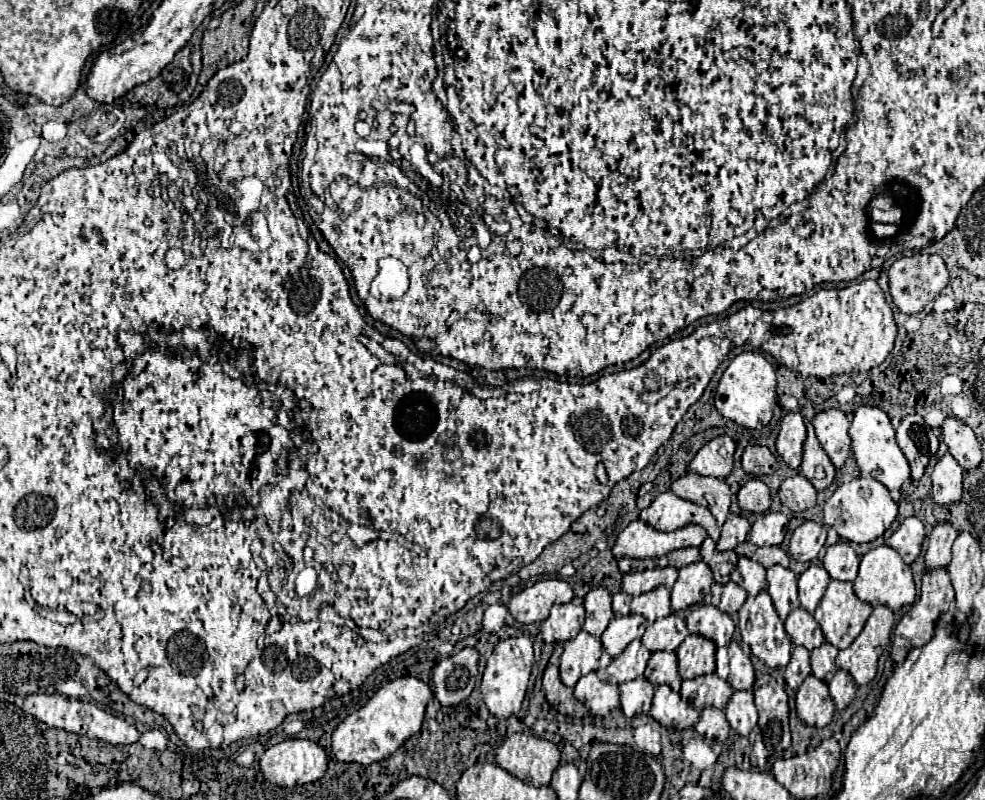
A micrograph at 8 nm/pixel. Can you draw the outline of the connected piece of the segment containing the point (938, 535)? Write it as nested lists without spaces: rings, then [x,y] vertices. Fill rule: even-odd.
[[[938,522],[930,534],[928,552],[926,552],[926,566],[930,566],[930,568],[948,566],[950,548],[952,548],[956,536],[958,536],[958,532],[950,522]]]

